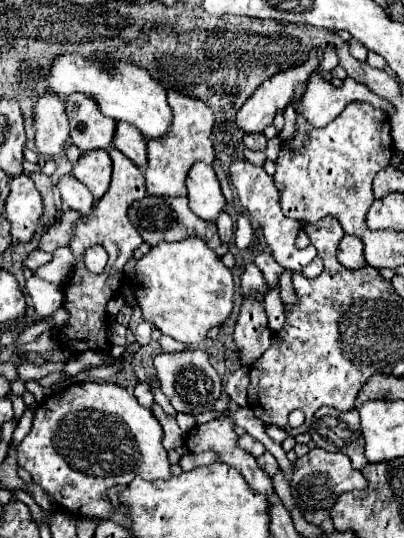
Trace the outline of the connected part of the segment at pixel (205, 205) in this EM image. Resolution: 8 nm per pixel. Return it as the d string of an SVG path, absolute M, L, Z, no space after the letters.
M196 162L190 172L188 172L188 200L190 200L190 210L204 218L204 220L216 220L220 212L226 206L220 182L212 166L204 162Z

